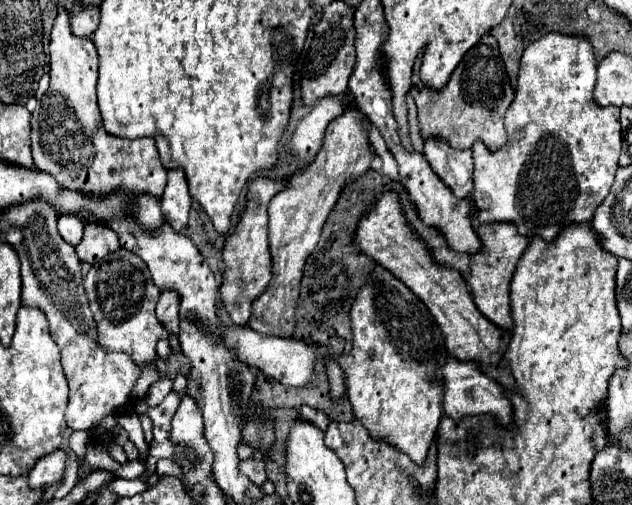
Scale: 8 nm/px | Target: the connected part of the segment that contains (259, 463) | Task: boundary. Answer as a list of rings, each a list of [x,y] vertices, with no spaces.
[[[262,456],[258,458],[246,458],[246,460],[240,460],[240,472],[244,476],[248,476],[258,488],[262,488],[262,484],[266,482],[266,474],[264,474],[264,460]]]

